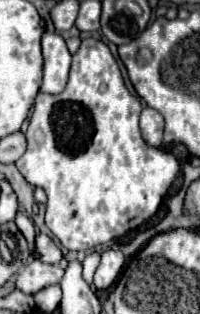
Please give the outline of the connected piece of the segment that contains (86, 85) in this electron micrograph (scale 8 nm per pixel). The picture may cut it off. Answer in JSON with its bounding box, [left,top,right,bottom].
[16,37,180,251]

